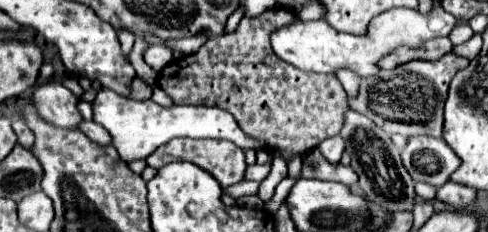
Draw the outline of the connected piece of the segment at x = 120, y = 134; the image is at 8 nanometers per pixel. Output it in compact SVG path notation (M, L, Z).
M100 90L92 102L94 122L108 130L112 136L112 146L118 150L120 158L130 164L134 160L148 158L158 146L170 142L178 136L188 138L214 138L214 140L230 140L242 150L260 150L262 142L246 136L236 120L218 106L190 106L190 104L172 104L168 108L152 102L152 100L130 100L120 98L112 90Z

